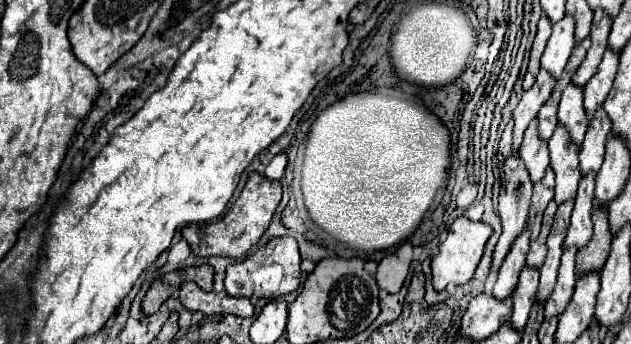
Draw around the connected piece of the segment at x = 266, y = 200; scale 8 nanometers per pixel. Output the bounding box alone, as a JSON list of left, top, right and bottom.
[182,173,282,259]

